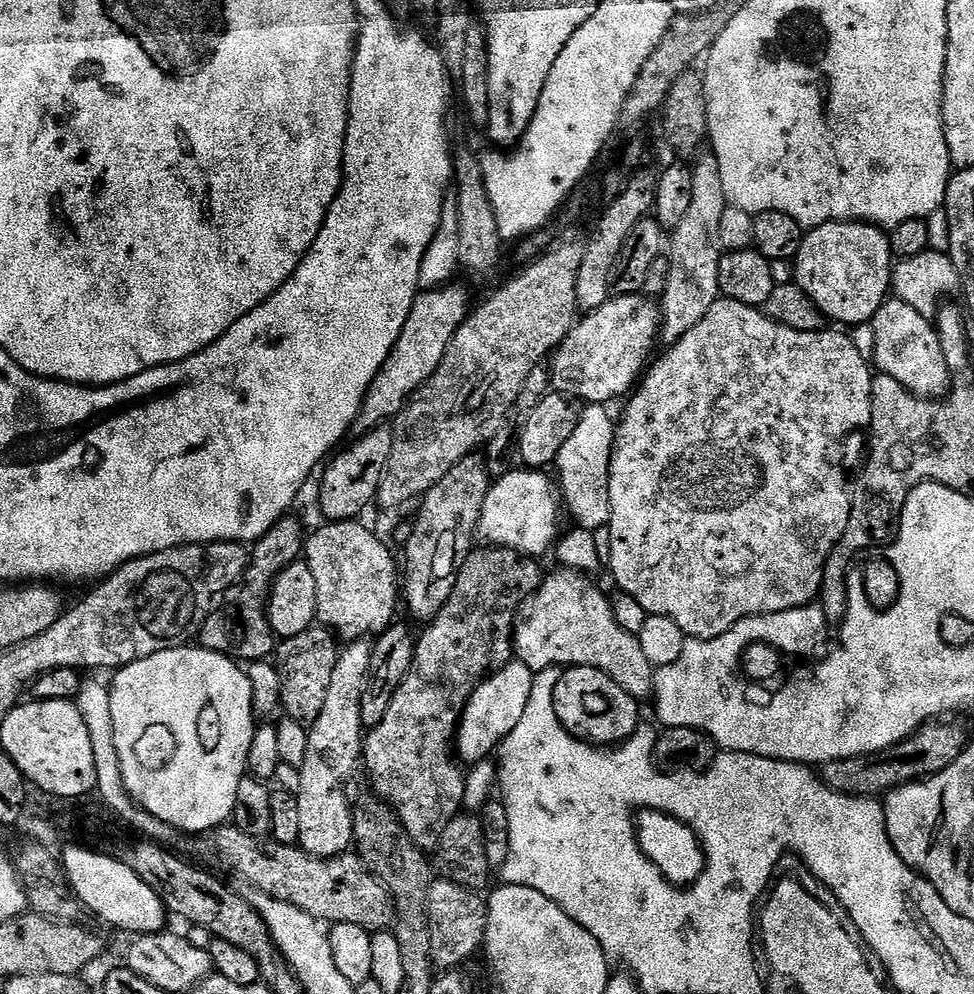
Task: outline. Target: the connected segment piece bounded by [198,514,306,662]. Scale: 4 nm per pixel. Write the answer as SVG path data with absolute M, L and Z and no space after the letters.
M289 514L283 520L277 520L261 540L251 545L248 565L242 578L224 592L217 607L206 618L200 628L198 644L211 652L221 652L237 662L244 660L264 660L276 651L278 637L270 626L268 600L272 597L272 584L286 570L286 566L297 563L304 555L306 531Z

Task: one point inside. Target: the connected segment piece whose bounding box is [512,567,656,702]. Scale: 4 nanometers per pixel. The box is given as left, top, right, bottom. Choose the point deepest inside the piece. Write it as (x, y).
(568, 622)

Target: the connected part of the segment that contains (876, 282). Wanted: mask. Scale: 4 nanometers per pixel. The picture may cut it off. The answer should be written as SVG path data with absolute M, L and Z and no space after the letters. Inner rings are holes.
M837 220L811 229L805 235L794 265L794 283L829 321L837 320L847 326L867 324L889 299L894 257L889 233L874 224Z

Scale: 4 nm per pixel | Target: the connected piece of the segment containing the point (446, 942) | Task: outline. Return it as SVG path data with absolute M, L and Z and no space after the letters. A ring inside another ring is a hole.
M433 879L428 891L428 929L433 969L459 969L463 960L481 951L488 925L488 902L480 895L479 891L456 884L453 880Z

